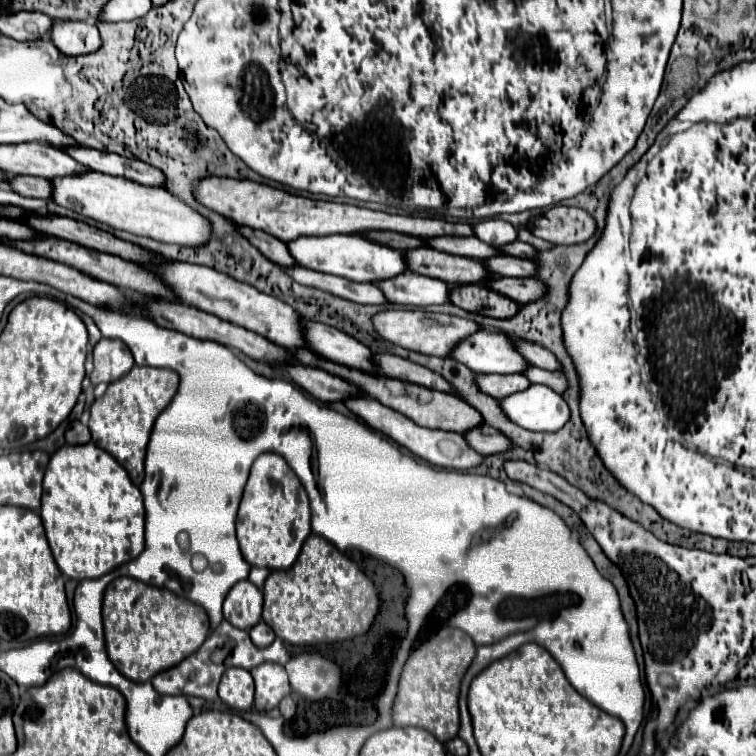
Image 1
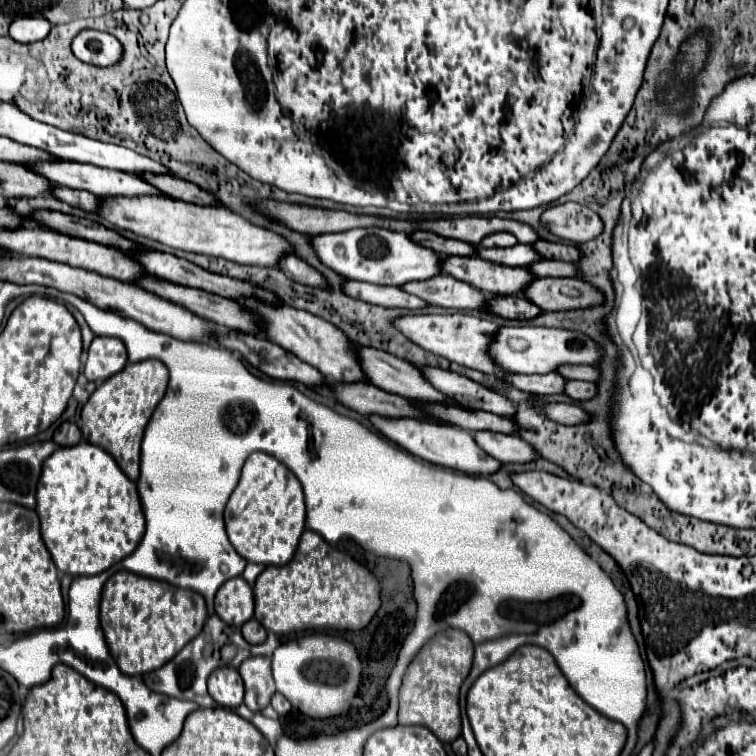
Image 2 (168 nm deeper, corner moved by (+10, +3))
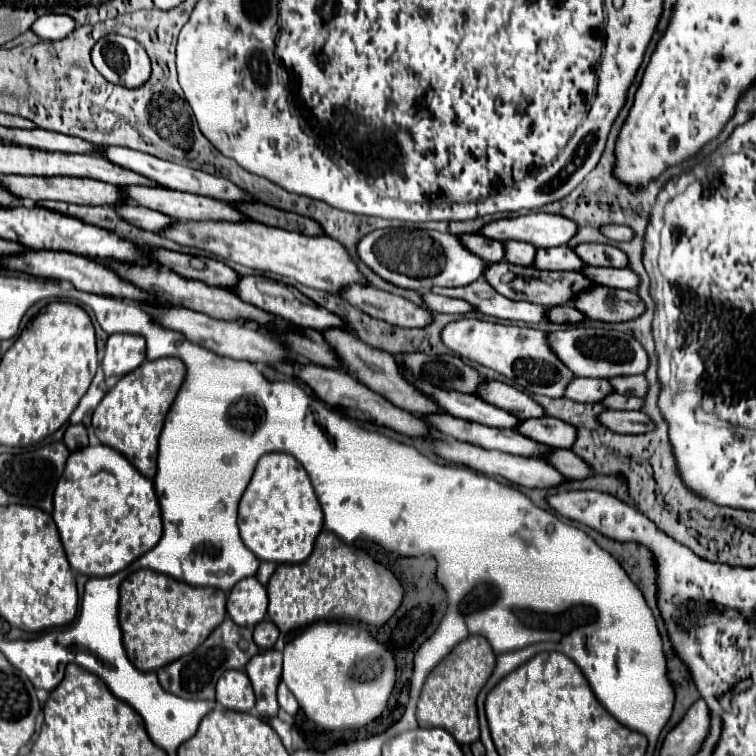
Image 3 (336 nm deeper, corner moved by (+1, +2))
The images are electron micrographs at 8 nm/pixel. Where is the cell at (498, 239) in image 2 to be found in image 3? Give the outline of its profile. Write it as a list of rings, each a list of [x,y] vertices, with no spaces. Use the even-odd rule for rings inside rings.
[[[507,241],[505,243],[505,261],[515,265],[533,265],[535,247],[521,243],[521,241]]]

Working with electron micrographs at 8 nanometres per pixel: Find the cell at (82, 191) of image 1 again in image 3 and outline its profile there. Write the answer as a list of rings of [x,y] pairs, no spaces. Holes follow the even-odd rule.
[[[177,219],[173,225],[165,227],[161,231],[161,235],[179,245],[197,247],[197,249],[203,249],[217,257],[223,257],[223,259],[231,259],[231,255],[233,255],[233,263],[239,263],[239,265],[245,265],[245,267],[251,267],[257,271],[269,271],[269,273],[277,273],[283,277],[291,277],[291,279],[299,281],[301,285],[329,291],[329,293],[337,293],[343,285],[349,285],[349,283],[365,285],[363,275],[357,271],[355,263],[351,261],[351,257],[347,255],[343,245],[339,245],[337,241],[333,241],[331,237],[325,237],[325,235],[307,237],[297,231],[269,227],[265,223],[257,223],[251,219],[237,221],[237,223]]]

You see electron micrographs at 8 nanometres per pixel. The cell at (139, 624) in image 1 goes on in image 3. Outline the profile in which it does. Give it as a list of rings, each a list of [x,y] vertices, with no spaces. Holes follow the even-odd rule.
[[[135,571],[119,587],[119,625],[129,661],[139,671],[157,671],[189,655],[225,619],[225,593],[191,587],[155,571]]]

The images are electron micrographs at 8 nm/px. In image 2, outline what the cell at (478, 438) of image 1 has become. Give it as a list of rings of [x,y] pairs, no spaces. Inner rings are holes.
[[[476,432],[474,440],[478,446],[494,456],[500,462],[512,462],[512,464],[528,464],[538,456],[538,452],[520,436],[510,436],[510,434],[496,434],[496,432]]]

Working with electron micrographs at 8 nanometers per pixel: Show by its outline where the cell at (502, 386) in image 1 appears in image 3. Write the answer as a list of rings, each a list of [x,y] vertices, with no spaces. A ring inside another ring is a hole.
[[[573,377],[565,387],[565,397],[579,403],[599,403],[605,393],[611,393],[611,385],[607,379],[589,379],[589,377]]]

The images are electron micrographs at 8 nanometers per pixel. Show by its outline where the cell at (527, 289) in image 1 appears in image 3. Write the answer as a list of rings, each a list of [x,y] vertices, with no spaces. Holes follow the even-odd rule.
[[[593,285],[591,289],[581,291],[573,299],[573,307],[589,319],[611,323],[635,319],[645,311],[645,305],[635,291],[609,289],[603,285]]]

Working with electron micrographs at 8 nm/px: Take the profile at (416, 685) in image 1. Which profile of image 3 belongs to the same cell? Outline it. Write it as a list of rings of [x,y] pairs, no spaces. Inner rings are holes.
[[[469,635],[463,639],[427,677],[419,703],[417,703],[417,723],[419,727],[441,727],[449,731],[457,743],[473,743],[479,739],[479,721],[477,721],[477,707],[475,699],[489,673],[493,671],[495,653],[489,641],[481,635]]]

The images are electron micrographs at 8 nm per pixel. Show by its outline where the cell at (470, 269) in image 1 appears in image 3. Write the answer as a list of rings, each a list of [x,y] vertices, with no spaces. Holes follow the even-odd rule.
[[[507,261],[501,263],[491,263],[485,267],[483,271],[483,279],[501,295],[513,299],[513,301],[529,301],[529,303],[537,303],[543,307],[555,307],[555,305],[563,305],[563,303],[571,303],[573,297],[581,291],[585,291],[585,287],[591,287],[591,281],[585,279],[581,273],[577,271],[539,271],[535,267],[523,267],[523,265],[513,265]]]

